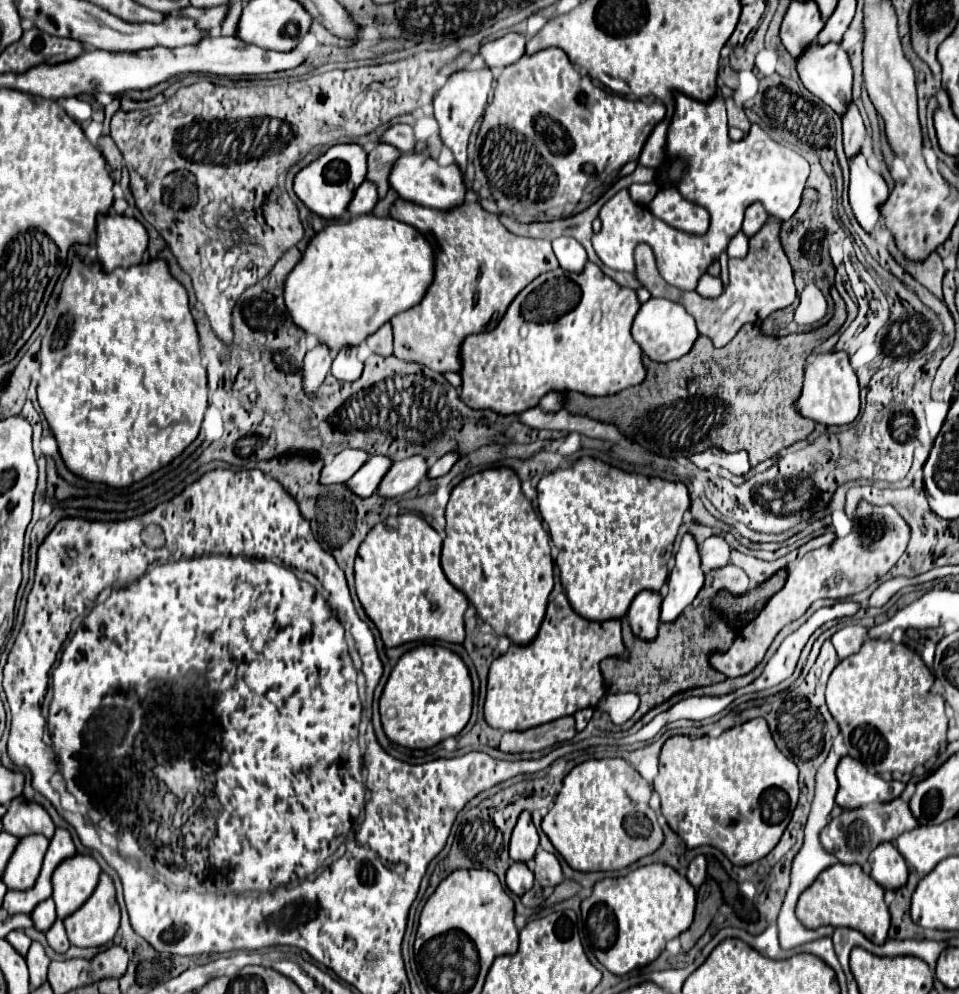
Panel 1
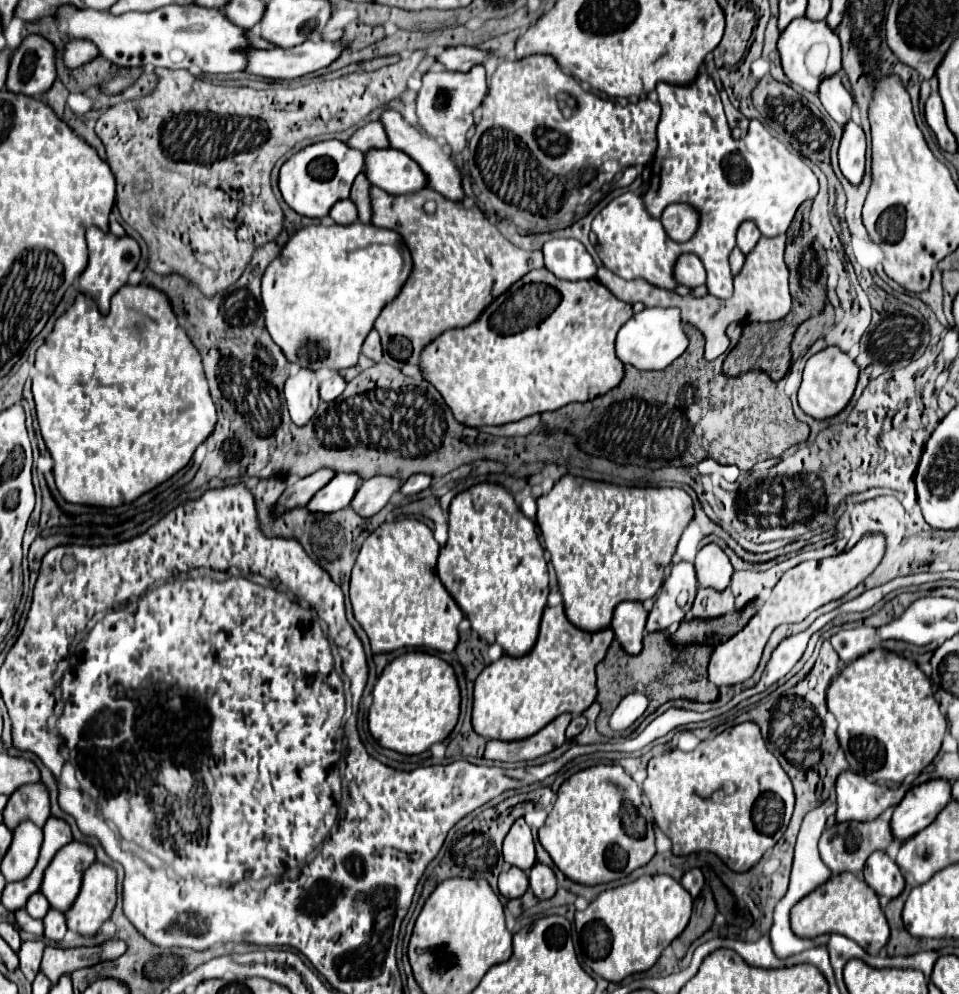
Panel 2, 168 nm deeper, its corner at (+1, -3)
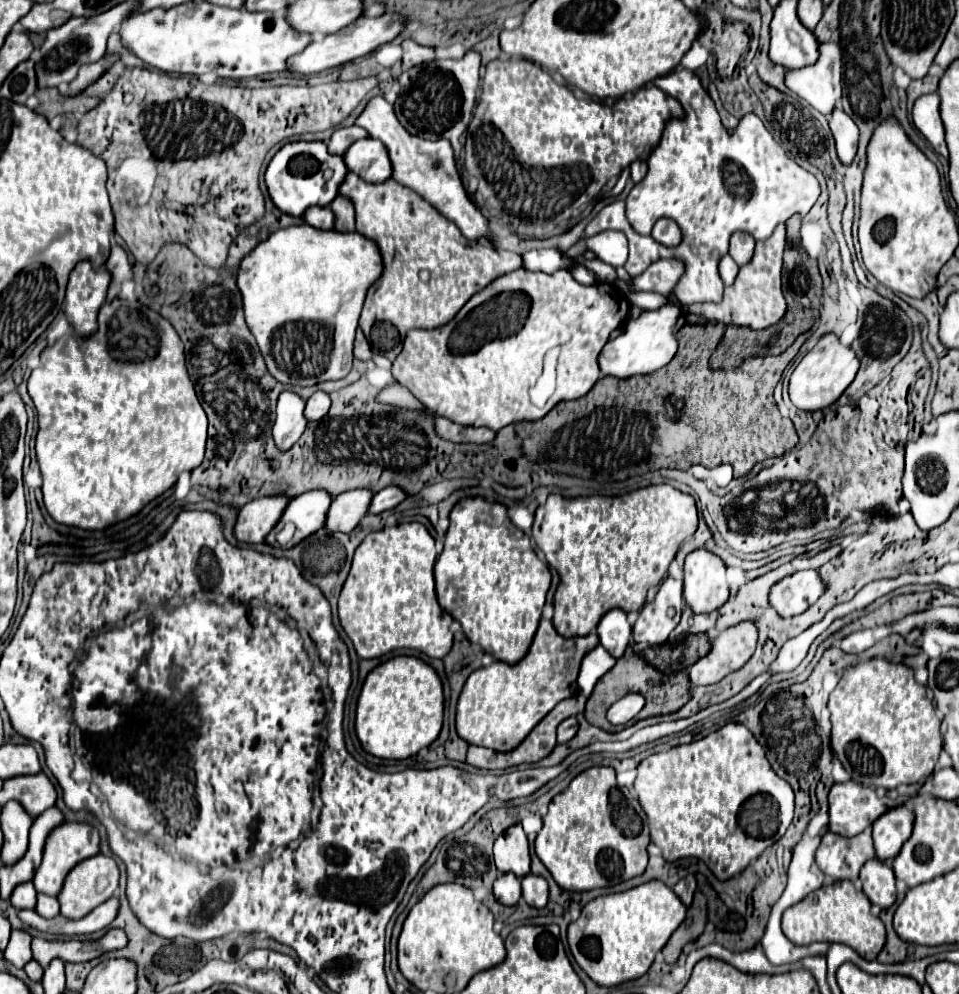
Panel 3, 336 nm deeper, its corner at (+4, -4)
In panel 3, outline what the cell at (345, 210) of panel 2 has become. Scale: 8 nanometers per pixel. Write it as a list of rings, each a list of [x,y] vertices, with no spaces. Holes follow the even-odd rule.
[[[309,207],[303,213],[303,221],[317,229],[333,229],[333,211],[329,207]]]

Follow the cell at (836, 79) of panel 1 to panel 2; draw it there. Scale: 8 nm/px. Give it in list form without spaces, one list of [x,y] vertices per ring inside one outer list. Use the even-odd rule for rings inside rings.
[[[796,18],[790,26],[780,34],[778,50],[782,58],[784,74],[790,82],[802,86],[808,92],[818,92],[822,78],[830,78],[830,74],[842,72],[842,48],[834,30],[826,26],[826,22],[812,22],[808,18]]]

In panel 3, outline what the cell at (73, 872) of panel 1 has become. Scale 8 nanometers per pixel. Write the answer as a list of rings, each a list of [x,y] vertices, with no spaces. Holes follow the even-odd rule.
[[[63,821],[57,829],[53,829],[47,839],[45,839],[45,849],[43,849],[43,861],[39,865],[39,869],[35,871],[33,877],[33,885],[39,893],[51,895],[55,897],[61,887],[63,881],[67,877],[67,873],[83,859],[93,857],[95,853],[99,853],[99,831],[89,825],[89,823],[71,823],[71,821]]]

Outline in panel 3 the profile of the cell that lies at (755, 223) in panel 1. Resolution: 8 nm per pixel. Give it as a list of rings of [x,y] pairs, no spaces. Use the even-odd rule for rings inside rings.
[[[733,233],[729,243],[729,255],[739,267],[743,267],[745,263],[751,261],[753,247],[755,247],[755,239],[749,233]]]

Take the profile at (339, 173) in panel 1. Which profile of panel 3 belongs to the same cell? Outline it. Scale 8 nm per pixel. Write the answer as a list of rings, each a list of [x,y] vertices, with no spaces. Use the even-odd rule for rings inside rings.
[[[295,141],[295,143],[285,143],[273,155],[265,171],[265,185],[275,207],[279,207],[281,211],[287,211],[287,215],[301,217],[311,205],[319,205],[319,207],[329,205],[337,197],[337,191],[341,181],[345,179],[345,173],[347,173],[347,167],[343,159],[339,155],[331,155],[325,143]]]

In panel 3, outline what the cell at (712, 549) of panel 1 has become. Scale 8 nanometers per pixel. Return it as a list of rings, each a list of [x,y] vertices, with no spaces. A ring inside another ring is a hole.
[[[697,549],[685,559],[683,601],[693,613],[711,613],[729,599],[725,563],[707,549]]]

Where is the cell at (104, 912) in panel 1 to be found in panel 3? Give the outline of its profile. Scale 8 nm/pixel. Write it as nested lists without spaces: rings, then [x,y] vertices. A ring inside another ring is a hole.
[[[101,853],[91,859],[85,859],[83,863],[77,863],[75,869],[69,871],[69,875],[63,883],[63,891],[59,891],[59,895],[57,895],[57,901],[61,905],[61,913],[69,919],[81,919],[91,909],[95,909],[97,905],[107,901],[115,893],[117,885],[119,885],[119,867],[115,863],[115,859],[105,857]]]

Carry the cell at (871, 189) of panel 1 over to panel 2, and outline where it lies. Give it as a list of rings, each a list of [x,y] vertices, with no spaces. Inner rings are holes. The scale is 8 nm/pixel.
[[[848,122],[844,128],[838,158],[844,178],[854,186],[860,186],[864,176],[864,164],[866,164],[866,142],[864,142],[862,128],[856,126],[854,122]]]

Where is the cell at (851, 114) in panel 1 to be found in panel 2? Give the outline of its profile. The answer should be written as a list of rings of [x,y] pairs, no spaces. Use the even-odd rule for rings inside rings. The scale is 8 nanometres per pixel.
[[[832,76],[832,78],[824,80],[824,82],[820,84],[818,98],[820,98],[822,106],[826,108],[826,112],[828,112],[840,126],[846,126],[846,122],[850,120],[850,112],[852,112],[854,100],[852,100],[850,92],[842,86],[840,76]]]

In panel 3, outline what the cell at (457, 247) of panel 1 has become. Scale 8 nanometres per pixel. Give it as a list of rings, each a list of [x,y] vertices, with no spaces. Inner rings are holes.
[[[349,171],[347,179],[343,179],[343,183],[339,185],[339,195],[351,199],[351,203],[355,205],[357,231],[377,243],[383,259],[383,275],[377,279],[375,287],[369,287],[359,319],[359,327],[363,329],[367,339],[371,339],[375,323],[391,323],[401,337],[405,337],[409,329],[441,327],[457,315],[457,311],[467,303],[473,293],[481,291],[499,275],[521,267],[521,257],[517,253],[501,251],[487,239],[467,241],[455,223],[429,207],[429,203],[423,201],[415,191],[399,185],[393,179],[387,183],[365,183]]]

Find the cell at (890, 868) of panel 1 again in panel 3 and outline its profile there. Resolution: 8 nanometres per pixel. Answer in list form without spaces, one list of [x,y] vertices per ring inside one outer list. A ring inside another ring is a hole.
[[[879,859],[865,863],[861,869],[861,883],[863,893],[873,905],[887,909],[895,903],[895,875],[889,863],[883,863]]]

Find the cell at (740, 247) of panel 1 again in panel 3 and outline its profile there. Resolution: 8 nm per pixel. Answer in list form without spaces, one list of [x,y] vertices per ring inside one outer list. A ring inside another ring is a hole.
[[[729,255],[721,257],[721,261],[719,261],[719,275],[721,275],[721,279],[723,279],[725,285],[731,285],[735,281],[737,271],[739,271],[739,267],[735,265],[735,261],[731,261]]]

